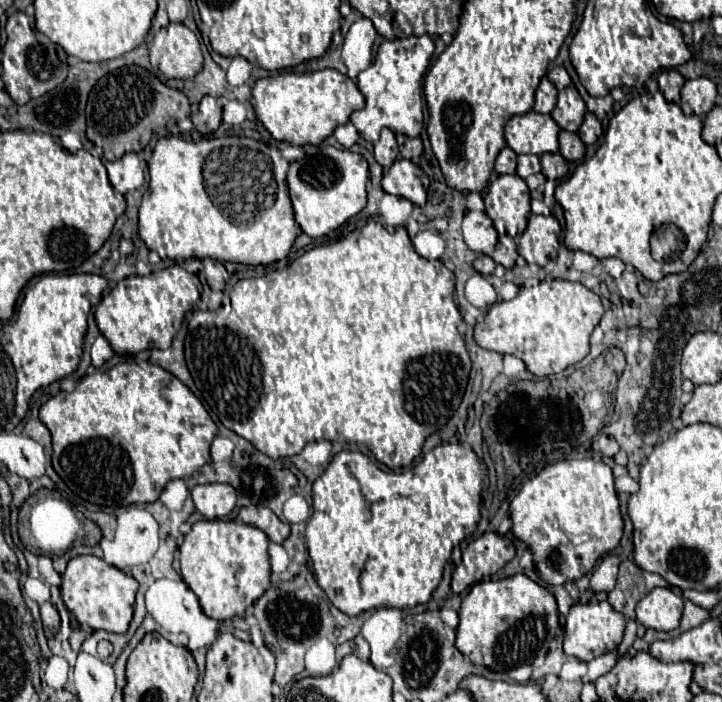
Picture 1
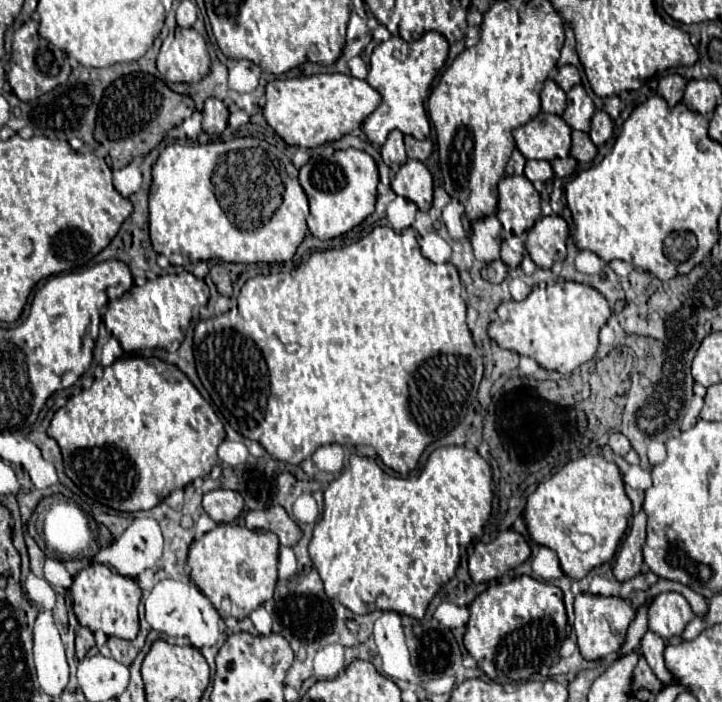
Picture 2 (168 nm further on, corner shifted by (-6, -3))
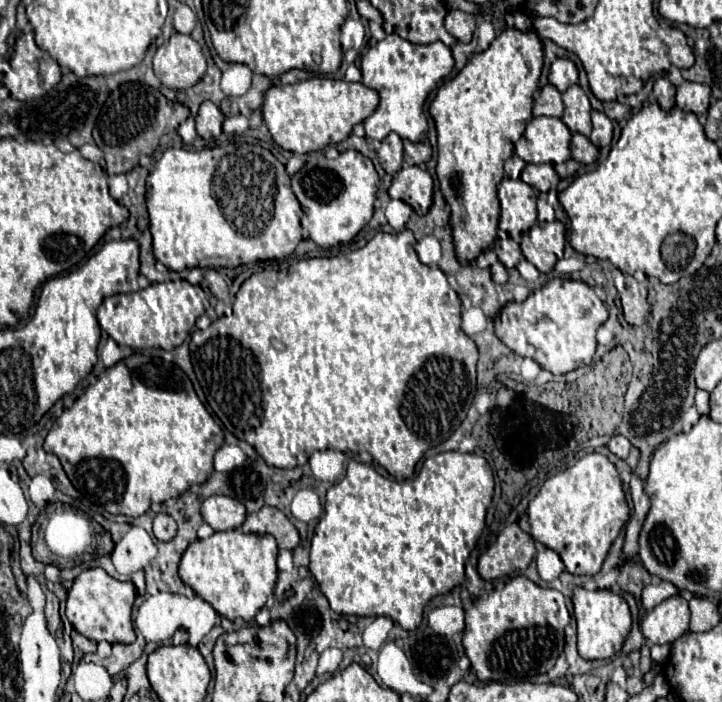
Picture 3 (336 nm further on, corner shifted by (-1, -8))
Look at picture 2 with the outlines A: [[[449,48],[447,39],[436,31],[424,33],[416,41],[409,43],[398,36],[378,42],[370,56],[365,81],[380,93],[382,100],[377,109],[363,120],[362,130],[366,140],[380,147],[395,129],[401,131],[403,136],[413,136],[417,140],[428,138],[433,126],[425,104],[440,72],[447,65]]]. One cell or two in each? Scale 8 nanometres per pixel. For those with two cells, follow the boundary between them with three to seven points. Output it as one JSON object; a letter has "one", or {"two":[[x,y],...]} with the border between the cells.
{"A":"one"}

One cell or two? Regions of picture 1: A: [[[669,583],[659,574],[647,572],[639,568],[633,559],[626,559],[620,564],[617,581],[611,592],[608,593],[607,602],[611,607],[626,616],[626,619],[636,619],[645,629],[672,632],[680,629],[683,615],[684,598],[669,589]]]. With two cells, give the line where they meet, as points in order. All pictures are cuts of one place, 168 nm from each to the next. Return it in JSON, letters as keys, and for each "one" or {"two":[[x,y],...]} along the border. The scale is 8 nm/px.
{"A":{"two":[[668,587],[658,586],[648,591],[635,605],[634,612],[636,618]]}}

